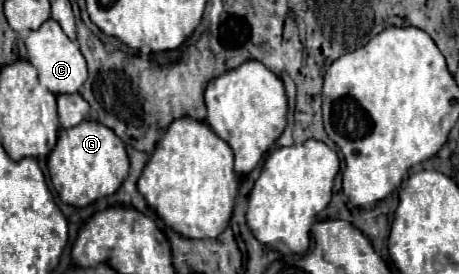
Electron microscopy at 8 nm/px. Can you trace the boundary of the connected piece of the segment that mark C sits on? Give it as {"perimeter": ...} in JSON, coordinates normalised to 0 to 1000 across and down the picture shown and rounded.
{"perimeter":[[[102,69],[85,106],[63,113],[59,135],[54,135],[54,172],[63,186],[63,223],[85,259],[85,296],[89,296],[94,318],[115,332],[120,347],[129,347],[129,339],[168,339],[181,318],[181,303],[190,288],[185,208],[176,201],[172,157],[150,142],[133,113],[124,77]]]}

